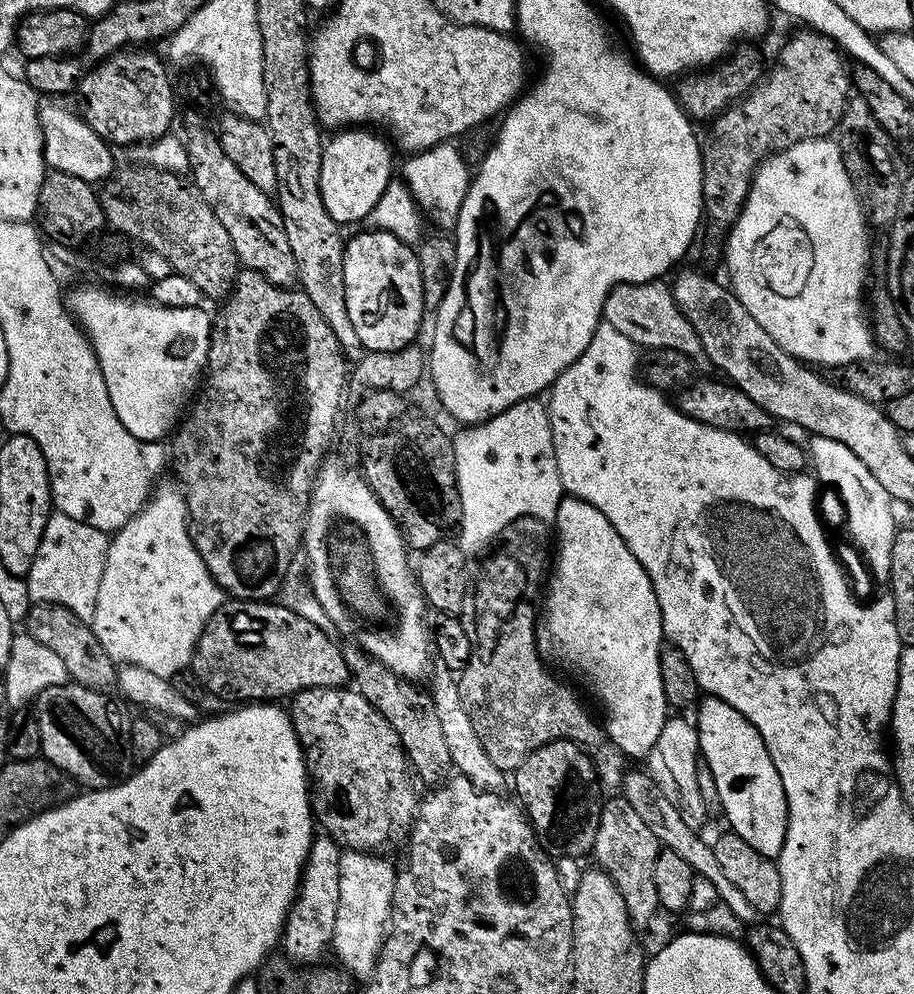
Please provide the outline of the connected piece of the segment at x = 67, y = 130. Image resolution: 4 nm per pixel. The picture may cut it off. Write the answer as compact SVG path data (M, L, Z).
M48 102L39 109L40 132L44 140L44 162L53 172L74 174L89 182L104 182L112 176L112 152L107 140L102 139L79 115L68 108L59 108L59 103Z

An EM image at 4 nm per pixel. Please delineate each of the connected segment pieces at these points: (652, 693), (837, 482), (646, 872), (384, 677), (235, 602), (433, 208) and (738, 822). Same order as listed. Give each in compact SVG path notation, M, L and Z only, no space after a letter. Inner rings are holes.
M565 495L561 499L556 511L554 532L554 564L556 560L556 573L553 576L551 573L546 580L546 591L542 596L542 611L539 613L538 627L536 629L536 648L540 651L541 657L545 661L551 662L553 665L555 665L554 663L561 664L564 668L573 668L574 671L581 672L584 675L585 682L596 691L596 696L600 699L601 706L604 707L604 716L602 715L604 731L607 732L608 737L614 742L614 746L618 746L618 750L624 752L625 757L647 757L648 751L654 746L654 742L658 742L658 734L662 734L664 721L669 719L670 716L668 703L662 694L662 674L658 674L658 658L660 657L660 649L665 635L658 598L654 594L654 586L650 582L646 570L642 570L638 558L634 558L634 554L630 554L630 546L626 546L626 542L622 542L618 530L614 530L614 526L610 526L610 518L606 518L606 514L602 514L602 510L582 502L578 497Z
M812 436L806 444L810 468L824 484L833 484L840 500L844 503L844 512L848 515L848 532L854 543L860 547L868 568L878 579L887 581L892 575L892 547L898 531L896 516L892 513L894 501L886 490L882 490L878 478L866 470L866 465L858 459L858 454L850 450L850 446L842 446L842 442L834 442L830 438Z
M612 794L600 806L598 818L598 834L594 838L591 855L596 856L599 871L606 873L618 886L622 898L626 902L626 910L633 925L643 930L660 908L658 889L654 887L654 862L662 851L658 838L650 831L650 826L642 822L642 818L635 812L634 806L626 802L623 794Z
M360 654L357 657L357 660L354 660L354 676L355 679L357 676L360 681L354 684L355 691L360 692L362 698L366 698L366 702L370 702L370 706L374 706L374 710L378 710L378 714L382 714L382 718L386 718L386 722L390 722L390 726L394 726L400 744L404 747L404 755L407 756L409 763L414 767L415 775L419 779L421 776L428 783L428 786L441 783L449 775L453 765L449 747L446 746L445 732L441 729L441 723L437 717L430 692L423 687L420 689L416 685L419 683L413 682L411 679L396 676L387 666L379 664L377 660L373 660L367 654Z
M228 598L206 622L193 650L190 669L208 696L236 700L232 702L280 702L283 696L291 698L307 688L343 688L349 683L350 660L340 653L332 638L283 602Z
M452 142L435 144L427 152L417 152L409 155L404 164L402 179L404 185L410 190L410 194L415 198L425 213L430 214L430 220L437 224L437 229L455 229L456 219L460 213L462 202L468 193L470 183L470 168L464 161L462 153L456 149L457 145Z
M705 695L695 712L700 755L710 766L714 782L718 782L718 798L722 816L728 819L727 827L736 832L742 842L754 846L754 850L765 854L780 853L788 829L786 790L782 790L782 778L778 778L778 770L774 770L762 734L758 734L734 706L717 696Z

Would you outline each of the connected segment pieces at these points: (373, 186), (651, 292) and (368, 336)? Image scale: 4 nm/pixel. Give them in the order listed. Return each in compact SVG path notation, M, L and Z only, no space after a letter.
M340 130L335 133L332 141L330 139L323 145L321 164L321 196L326 211L333 218L334 222L341 226L356 224L367 221L370 210L382 198L382 190L394 178L392 172L392 152L389 141L383 135L375 136L372 130Z
M663 279L647 280L641 284L619 284L610 290L604 303L603 323L614 326L618 334L626 334L630 342L641 349L665 348L686 354L693 362L705 359L702 342L690 322L678 310L672 289Z
M367 231L344 245L346 307L363 349L397 351L417 339L425 310L416 248L389 232Z

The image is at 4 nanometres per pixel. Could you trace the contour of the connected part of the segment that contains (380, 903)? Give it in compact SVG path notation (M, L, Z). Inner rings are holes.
M346 850L340 860L340 901L331 945L344 970L356 978L371 977L391 921L397 869L379 856Z

